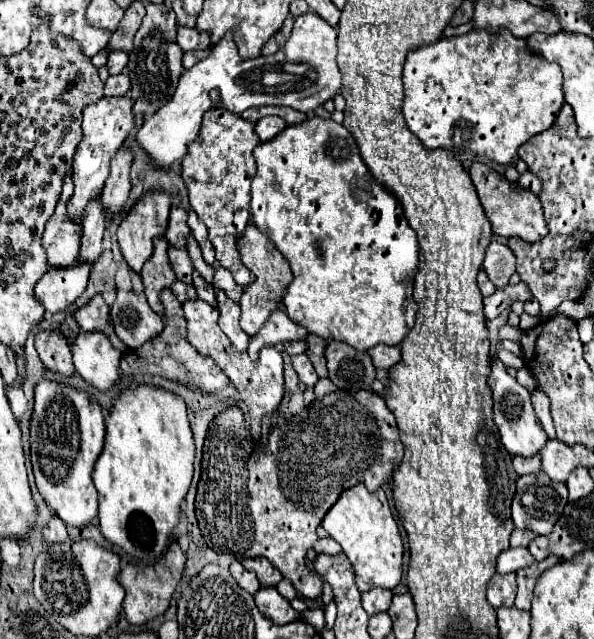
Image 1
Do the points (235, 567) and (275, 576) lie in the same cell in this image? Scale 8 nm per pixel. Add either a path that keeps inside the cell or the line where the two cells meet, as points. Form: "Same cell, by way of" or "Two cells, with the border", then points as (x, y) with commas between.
Two cells, with the border (241, 561), (246, 570), (254, 571), (256, 573), (256, 576), (260, 581), (261, 588)

